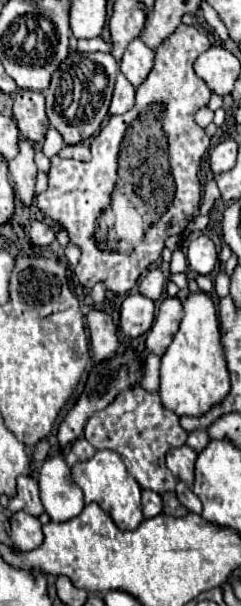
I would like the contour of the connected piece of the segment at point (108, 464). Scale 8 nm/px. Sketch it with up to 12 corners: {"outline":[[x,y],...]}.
{"outline":[[115,451],[71,467],[85,503],[119,529],[143,521],[141,487]]}

